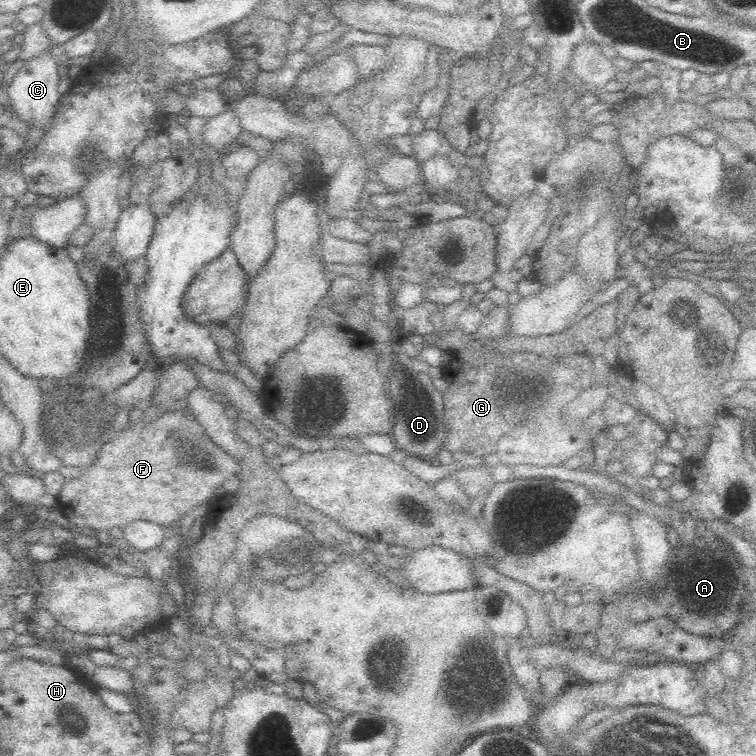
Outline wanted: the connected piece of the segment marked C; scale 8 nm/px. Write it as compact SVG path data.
M50 52L46 54L38 54L28 60L23 61L23 66L14 75L12 82L6 84L1 98L10 105L26 125L29 127L40 127L44 132L48 131L55 110L63 95L58 91L60 84L60 74L58 73L59 59L52 56Z

